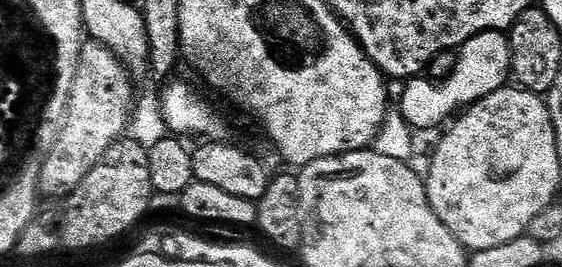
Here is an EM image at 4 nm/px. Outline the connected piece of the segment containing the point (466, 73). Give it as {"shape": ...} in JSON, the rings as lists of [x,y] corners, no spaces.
{"shape":[[[487,30],[459,47],[456,67],[448,78],[437,85],[440,87],[436,94],[404,94],[400,98],[398,112],[413,131],[432,130],[444,121],[447,123],[457,112],[476,105],[494,91],[505,89],[507,82],[504,81],[511,74],[512,49],[508,46],[507,37],[499,30]]]}

